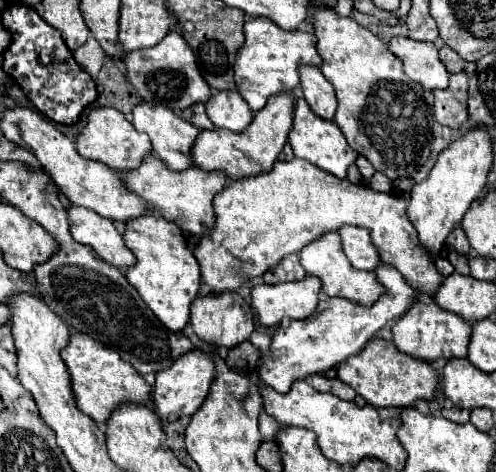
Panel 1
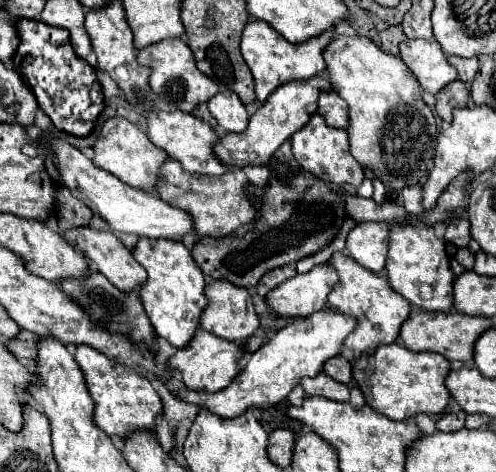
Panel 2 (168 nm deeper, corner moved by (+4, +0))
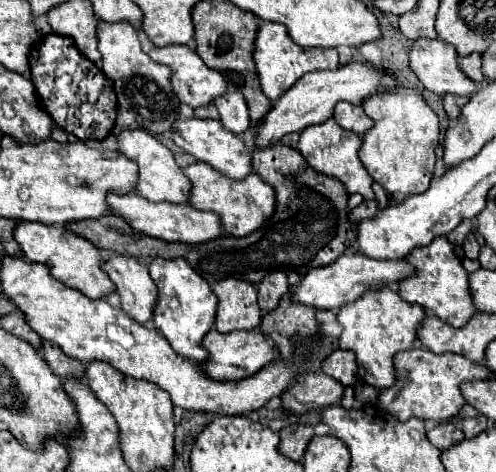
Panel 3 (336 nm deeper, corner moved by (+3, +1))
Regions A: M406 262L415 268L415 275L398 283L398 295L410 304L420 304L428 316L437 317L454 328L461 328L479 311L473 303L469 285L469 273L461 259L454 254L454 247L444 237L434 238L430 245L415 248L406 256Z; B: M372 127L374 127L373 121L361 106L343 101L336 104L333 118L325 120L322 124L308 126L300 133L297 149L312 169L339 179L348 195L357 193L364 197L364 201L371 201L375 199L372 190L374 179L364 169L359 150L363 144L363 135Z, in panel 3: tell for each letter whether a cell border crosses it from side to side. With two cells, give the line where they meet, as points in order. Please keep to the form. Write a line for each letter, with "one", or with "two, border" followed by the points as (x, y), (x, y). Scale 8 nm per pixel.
A: one
B: two, border (333, 116), (333, 119), (339, 125), (362, 136)

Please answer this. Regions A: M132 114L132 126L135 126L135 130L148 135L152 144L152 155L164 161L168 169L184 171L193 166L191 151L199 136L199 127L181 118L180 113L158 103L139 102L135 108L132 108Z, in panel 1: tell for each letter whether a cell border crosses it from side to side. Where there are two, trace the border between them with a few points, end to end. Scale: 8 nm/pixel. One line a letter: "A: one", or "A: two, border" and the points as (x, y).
A: one

